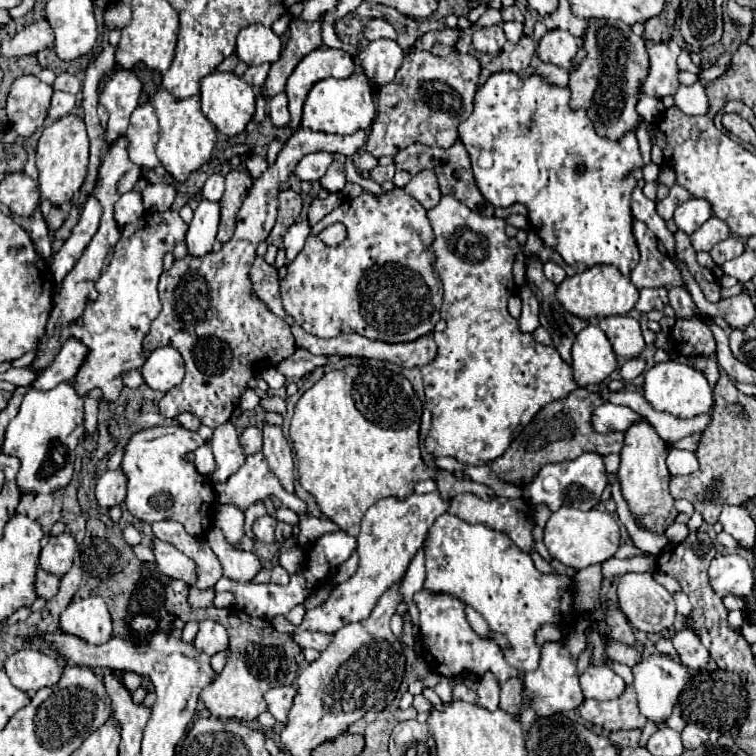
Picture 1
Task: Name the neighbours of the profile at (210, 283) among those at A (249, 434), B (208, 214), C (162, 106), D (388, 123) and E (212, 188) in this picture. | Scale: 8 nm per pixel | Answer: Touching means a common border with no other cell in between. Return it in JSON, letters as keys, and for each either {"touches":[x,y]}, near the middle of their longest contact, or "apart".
{"A":"apart","B":{"touches":[199,256]},"C":"apart","D":{"touches":[365,140]},"E":"apart"}

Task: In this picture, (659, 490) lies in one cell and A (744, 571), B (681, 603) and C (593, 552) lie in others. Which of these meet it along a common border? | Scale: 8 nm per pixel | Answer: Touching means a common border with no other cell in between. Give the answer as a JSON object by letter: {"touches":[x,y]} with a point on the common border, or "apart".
{"A":"apart","B":"apart","C":"apart"}

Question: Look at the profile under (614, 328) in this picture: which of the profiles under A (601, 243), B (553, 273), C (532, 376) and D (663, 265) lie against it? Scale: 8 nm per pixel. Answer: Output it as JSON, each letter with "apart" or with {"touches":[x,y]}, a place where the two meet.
{"A":"apart","B":"apart","C":"apart","D":"apart"}

